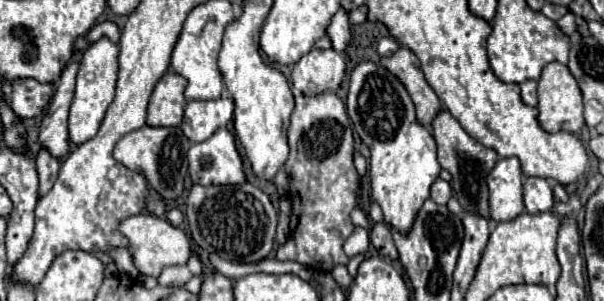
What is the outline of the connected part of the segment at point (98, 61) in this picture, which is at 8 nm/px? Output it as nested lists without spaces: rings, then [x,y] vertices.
[[[101,37],[99,41],[95,41],[83,53],[81,67],[77,73],[75,97],[73,97],[71,111],[69,111],[69,139],[77,145],[85,143],[87,139],[91,139],[97,133],[99,123],[101,123],[109,103],[113,101],[115,81],[117,81],[117,57],[119,57],[119,47],[113,41],[109,41],[107,37]]]

